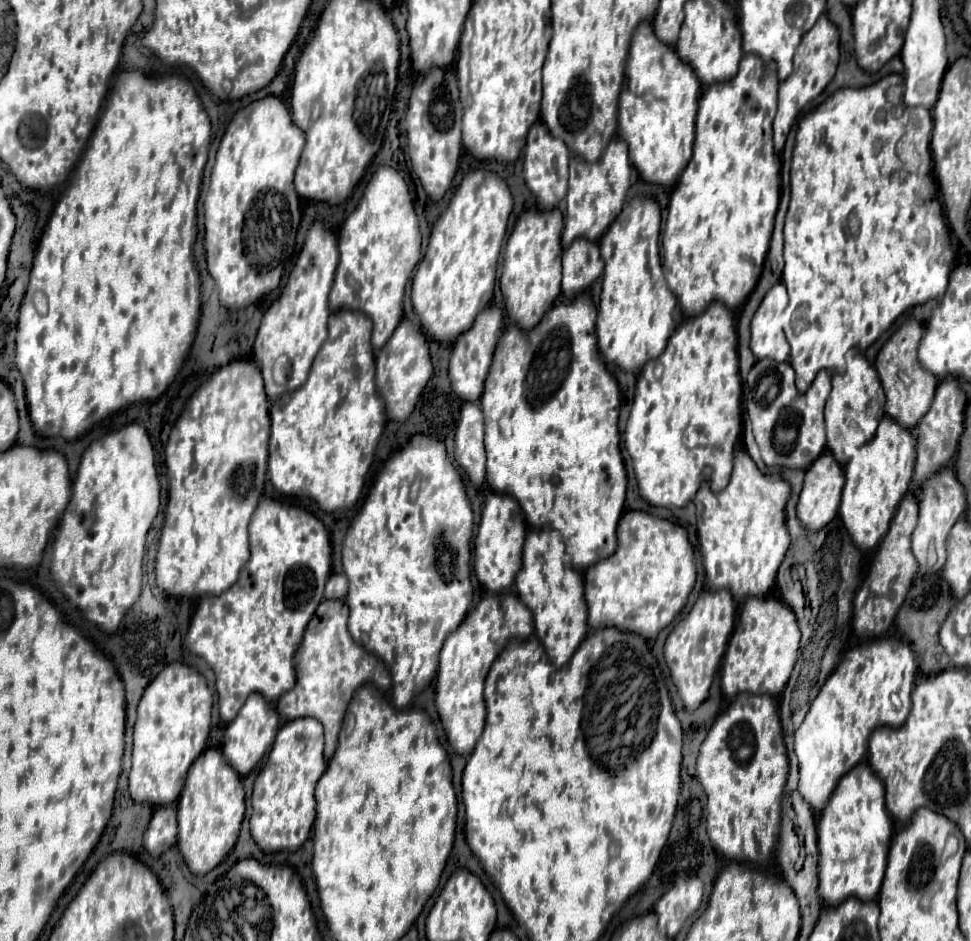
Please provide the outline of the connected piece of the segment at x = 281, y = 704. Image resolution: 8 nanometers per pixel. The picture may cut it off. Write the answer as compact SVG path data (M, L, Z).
M322 600L314 618L310 620L304 640L296 652L296 670L298 670L298 682L296 688L290 692L284 692L278 700L278 712L286 720L294 718L316 718L324 726L324 738L326 748L324 756L326 760L332 758L336 746L338 746L338 734L342 728L342 720L346 714L346 708L356 694L356 690L364 684L374 684L382 690L382 694L390 688L390 672L380 664L380 660L372 654L368 654L364 648L360 648L350 632L348 632L348 602L346 600Z

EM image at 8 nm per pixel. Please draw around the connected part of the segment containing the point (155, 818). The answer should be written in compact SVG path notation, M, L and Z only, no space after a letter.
M160 806L154 810L148 830L144 832L144 848L150 856L162 856L176 842L176 806Z

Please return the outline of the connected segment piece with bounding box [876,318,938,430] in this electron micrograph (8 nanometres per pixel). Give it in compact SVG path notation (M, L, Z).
M908 318L908 322L892 334L892 338L884 344L884 348L876 358L876 372L880 376L886 394L886 416L890 416L906 430L912 430L920 422L920 418L928 412L938 386L936 380L932 380L932 374L920 368L920 362L916 358L920 338L922 338L922 326L914 318Z

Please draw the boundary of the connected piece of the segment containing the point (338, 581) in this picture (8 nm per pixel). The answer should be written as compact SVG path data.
M332 574L326 582L326 598L346 598L348 578L344 574Z

